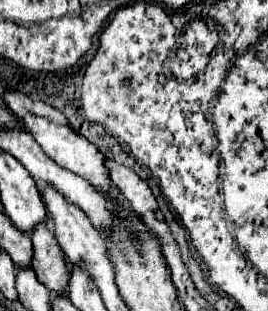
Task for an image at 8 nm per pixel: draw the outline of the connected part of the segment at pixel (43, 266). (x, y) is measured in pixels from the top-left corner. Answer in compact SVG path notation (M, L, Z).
M37 223L33 227L33 269L37 279L55 293L67 293L67 283L71 275L71 263L65 259L53 231L47 223Z

